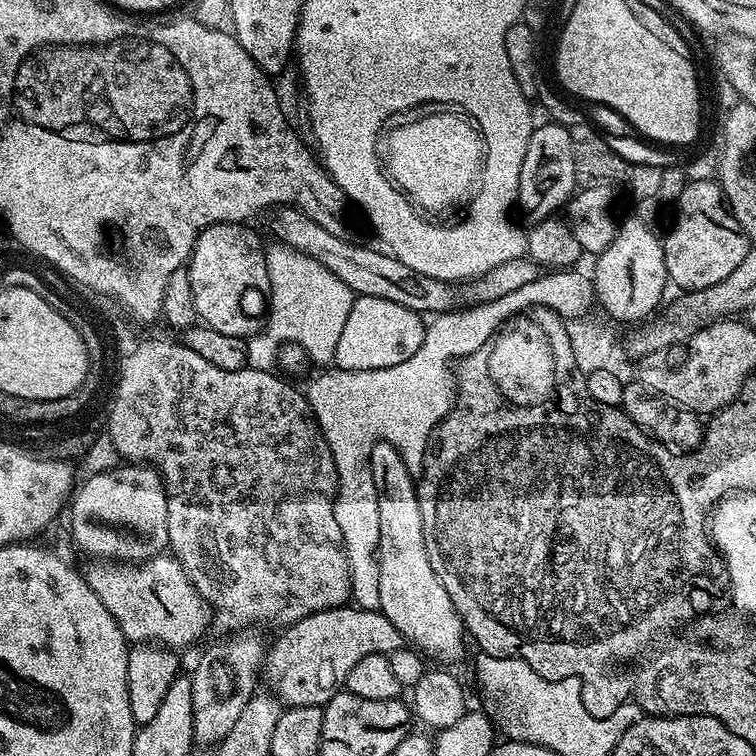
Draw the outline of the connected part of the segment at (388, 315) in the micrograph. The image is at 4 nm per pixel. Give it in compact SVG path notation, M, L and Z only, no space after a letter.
M355 297L338 338L333 365L344 370L376 370L396 366L412 357L425 336L423 317L386 298Z

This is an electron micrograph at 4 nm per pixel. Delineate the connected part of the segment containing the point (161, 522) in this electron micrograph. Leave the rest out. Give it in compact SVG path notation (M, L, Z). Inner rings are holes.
M124 462L121 468L96 472L75 489L70 500L72 536L88 558L140 563L168 548L166 490L151 464Z

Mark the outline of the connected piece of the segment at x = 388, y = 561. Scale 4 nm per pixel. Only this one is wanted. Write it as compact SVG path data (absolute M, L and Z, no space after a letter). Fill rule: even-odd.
M385 440L376 441L370 450L368 465L378 494L380 549L376 557L379 611L390 618L405 641L425 657L433 656L436 662L456 660L464 652L466 629L450 602L450 594L446 594L446 586L438 582L438 574L434 574L426 555L416 480L406 470L399 447Z

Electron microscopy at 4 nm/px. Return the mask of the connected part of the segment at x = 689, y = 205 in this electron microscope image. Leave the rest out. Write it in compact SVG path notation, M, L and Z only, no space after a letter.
M715 179L688 180L674 208L676 217L672 220L672 229L662 236L669 281L689 293L718 286L722 278L730 278L732 271L738 270L742 258L746 258L750 241L732 216L723 188Z

